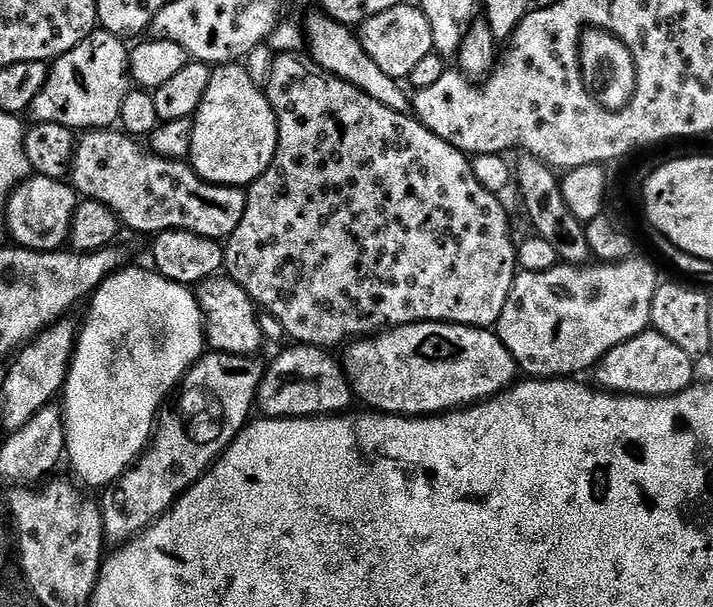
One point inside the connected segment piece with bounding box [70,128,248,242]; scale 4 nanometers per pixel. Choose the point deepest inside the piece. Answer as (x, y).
(151, 194)

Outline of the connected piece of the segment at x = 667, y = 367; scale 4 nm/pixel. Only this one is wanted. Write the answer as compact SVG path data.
M649 330L630 338L605 354L595 369L595 383L613 394L673 396L692 387L692 364L693 357L688 356L686 350L678 350L678 346L670 342L670 338L658 334L655 330Z

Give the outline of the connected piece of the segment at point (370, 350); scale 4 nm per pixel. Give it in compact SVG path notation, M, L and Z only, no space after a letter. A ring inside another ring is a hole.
M404 324L400 328L357 338L344 350L342 367L348 383L352 385L353 397L364 403L361 405L389 416L434 416L475 406L481 400L490 400L504 389L511 388L518 376L516 359L510 350L506 350L495 331L467 328L465 324Z

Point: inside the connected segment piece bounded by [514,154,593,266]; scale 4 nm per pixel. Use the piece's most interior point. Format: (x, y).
(543, 198)

